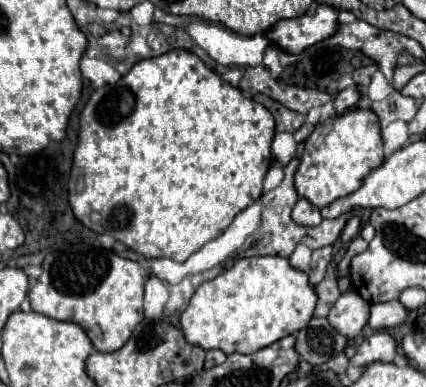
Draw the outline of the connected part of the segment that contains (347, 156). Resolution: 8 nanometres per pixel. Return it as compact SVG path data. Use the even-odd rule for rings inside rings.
M350 109L340 117L330 117L316 125L314 133L306 139L300 167L296 171L296 191L318 209L332 201L354 193L364 177L384 163L384 147L380 137L380 123L370 109Z

